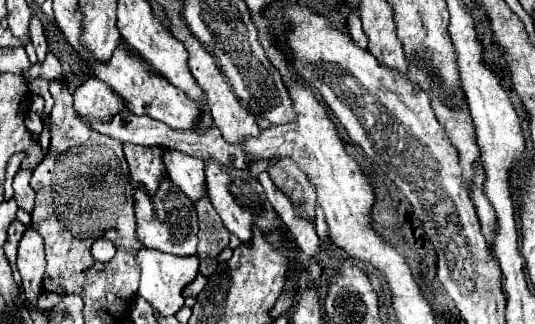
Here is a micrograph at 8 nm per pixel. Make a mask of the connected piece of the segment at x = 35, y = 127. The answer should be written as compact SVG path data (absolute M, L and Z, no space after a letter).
M27 113L25 125L27 125L27 129L29 129L35 137L39 137L39 133L41 133L41 129L43 129L43 123L41 123L41 117L39 117L37 113Z

